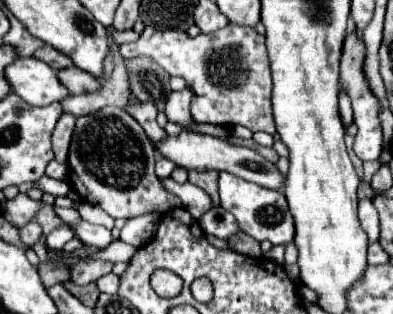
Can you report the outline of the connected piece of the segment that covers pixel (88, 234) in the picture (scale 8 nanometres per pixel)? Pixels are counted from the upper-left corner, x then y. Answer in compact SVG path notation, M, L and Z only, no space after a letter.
M82 222L82 224L76 228L76 234L78 234L78 238L80 238L84 244L94 244L94 246L106 248L106 244L112 242L112 234L110 234L108 228L104 228L104 226L94 226L94 224L88 224L88 222Z

